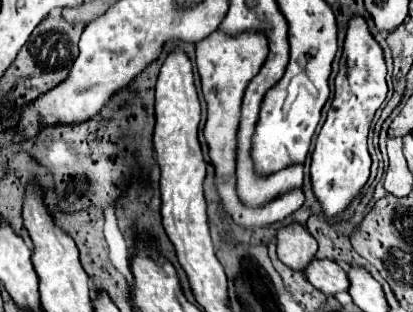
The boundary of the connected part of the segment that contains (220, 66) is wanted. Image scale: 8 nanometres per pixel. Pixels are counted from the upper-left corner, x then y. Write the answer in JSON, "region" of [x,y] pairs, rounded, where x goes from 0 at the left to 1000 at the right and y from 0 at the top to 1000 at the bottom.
{"region":[[[521,96],[511,115],[477,135],[472,205],[487,244],[487,282],[492,282],[492,308],[501,327],[501,397],[492,410],[492,429],[501,429],[506,506],[521,532],[521,603],[525,603],[525,622],[535,635],[545,679],[564,699],[569,718],[588,731],[646,731],[666,712],[690,705],[734,654],[729,603],[719,615],[676,628],[666,647],[651,647],[617,673],[593,667],[569,622],[569,429],[574,429],[574,397],[579,397],[584,308],[603,256],[622,237],[622,218],[632,218],[632,205],[642,199],[642,179],[646,179],[646,128],[632,103],[588,103],[579,115],[550,115]]]}

